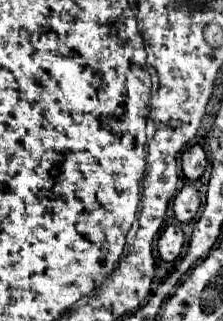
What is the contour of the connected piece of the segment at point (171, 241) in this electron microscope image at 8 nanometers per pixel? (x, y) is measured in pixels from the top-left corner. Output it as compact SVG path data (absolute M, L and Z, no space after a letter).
M167 226L165 232L161 234L159 242L157 242L157 250L159 250L159 256L167 262L173 262L179 254L181 254L181 248L183 248L183 242L185 242L185 234L179 226Z

